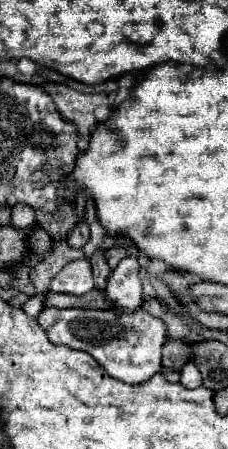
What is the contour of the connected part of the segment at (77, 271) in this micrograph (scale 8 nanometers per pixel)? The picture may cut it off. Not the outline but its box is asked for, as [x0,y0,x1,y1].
[50,259,94,295]

